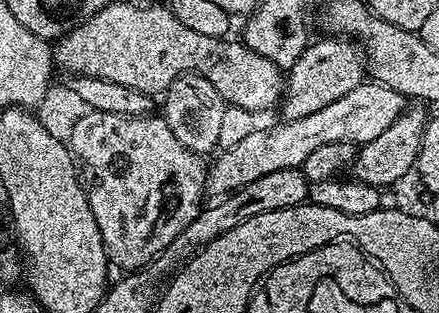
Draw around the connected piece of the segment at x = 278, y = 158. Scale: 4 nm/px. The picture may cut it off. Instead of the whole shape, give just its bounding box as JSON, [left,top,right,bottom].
[206,79,408,199]

